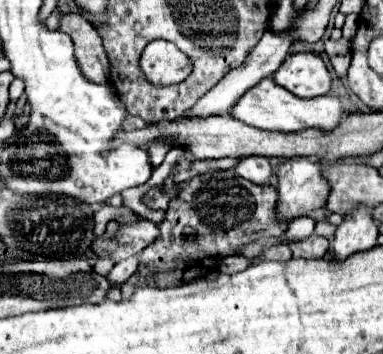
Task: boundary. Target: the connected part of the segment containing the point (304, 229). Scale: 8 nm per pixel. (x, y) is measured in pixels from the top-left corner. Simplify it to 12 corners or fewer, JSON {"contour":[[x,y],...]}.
{"contour":[[294,218],[286,230],[286,242],[308,238],[316,220]]}

